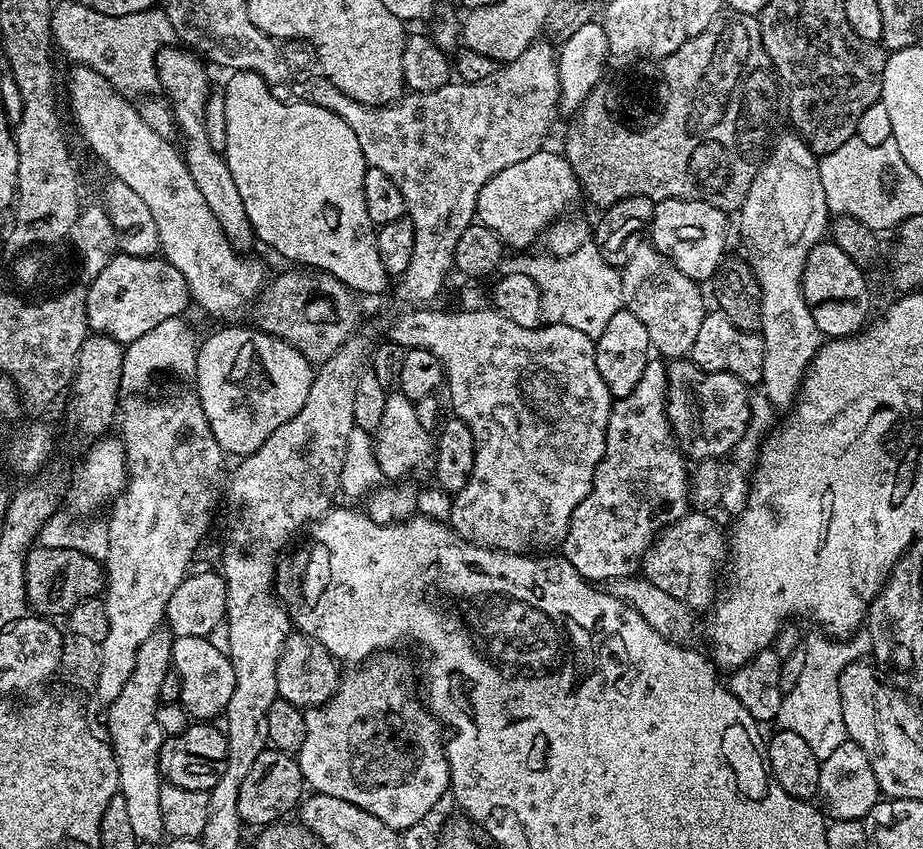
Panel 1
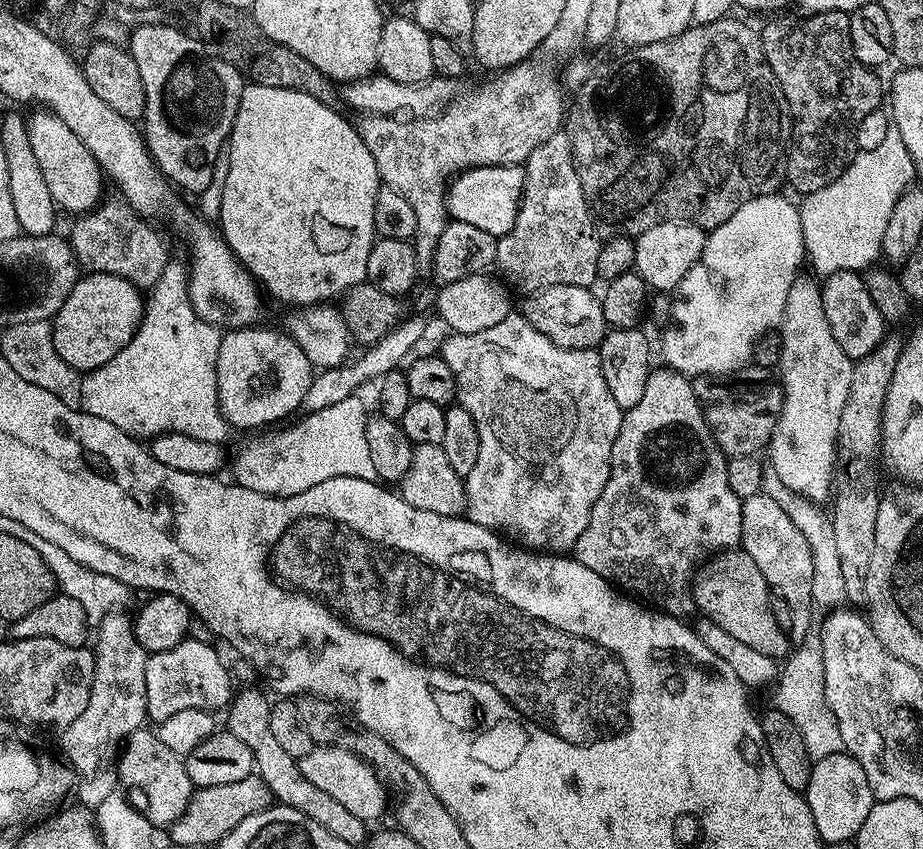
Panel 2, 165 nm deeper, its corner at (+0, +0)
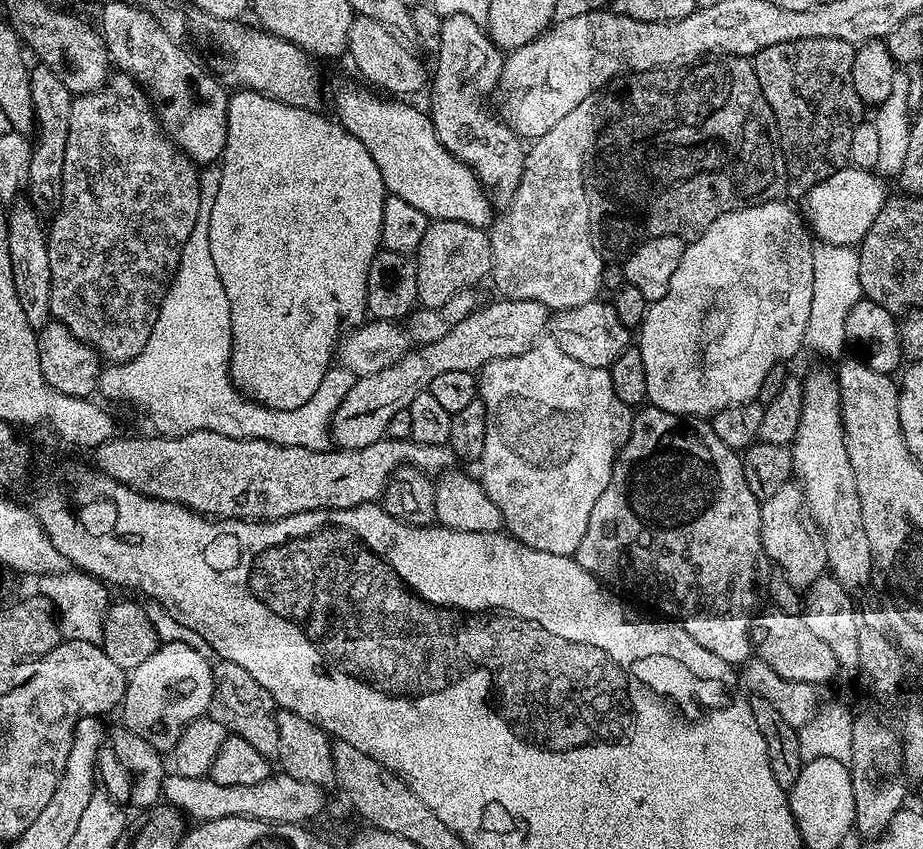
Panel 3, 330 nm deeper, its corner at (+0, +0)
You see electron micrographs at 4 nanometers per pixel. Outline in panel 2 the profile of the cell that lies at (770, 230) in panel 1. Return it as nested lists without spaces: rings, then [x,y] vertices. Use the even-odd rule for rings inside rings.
[[[801,275],[794,286],[790,286],[790,298],[786,298],[786,310],[780,319],[778,384],[784,393],[784,401],[766,457],[770,470],[778,474],[794,494],[805,496],[820,506],[824,499],[829,499],[834,488],[838,426],[842,422],[842,410],[846,410],[846,390],[850,390],[854,361],[842,354],[842,346],[838,346],[834,334],[830,334],[826,310],[822,310],[820,284],[807,275]]]

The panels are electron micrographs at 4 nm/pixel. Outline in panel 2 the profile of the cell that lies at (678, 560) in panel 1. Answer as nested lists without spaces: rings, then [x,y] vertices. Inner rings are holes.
[[[742,550],[717,551],[695,573],[692,596],[696,599],[697,609],[707,619],[722,626],[722,630],[728,631],[733,638],[739,638],[746,646],[751,646],[767,656],[784,658],[789,655],[790,637],[782,627],[781,617],[779,620],[775,610],[772,609],[773,593],[766,578],[762,578],[762,570],[758,570],[750,554]]]

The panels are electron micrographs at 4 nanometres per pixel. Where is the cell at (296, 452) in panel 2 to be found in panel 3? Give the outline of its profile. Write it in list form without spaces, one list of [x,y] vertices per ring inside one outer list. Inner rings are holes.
[[[207,165],[201,171],[198,219],[183,247],[182,258],[178,262],[172,285],[168,287],[164,301],[160,303],[154,330],[150,330],[150,338],[146,338],[142,354],[124,364],[109,363],[101,371],[99,391],[104,391],[112,400],[120,400],[123,396],[133,400],[152,419],[152,424],[156,427],[153,429],[161,436],[184,436],[188,432],[210,430],[239,440],[268,440],[271,444],[282,446],[327,449],[330,444],[332,415],[334,410],[338,410],[342,398],[346,398],[346,390],[354,386],[357,377],[353,372],[339,366],[329,368],[322,378],[322,386],[318,386],[314,395],[304,405],[298,406],[298,410],[278,410],[257,404],[232,382],[232,373],[228,370],[228,364],[232,361],[230,298],[226,298],[222,278],[218,278],[218,269],[214,267],[209,242],[210,215],[214,210],[215,199],[218,198],[220,182],[222,174],[219,165]]]

